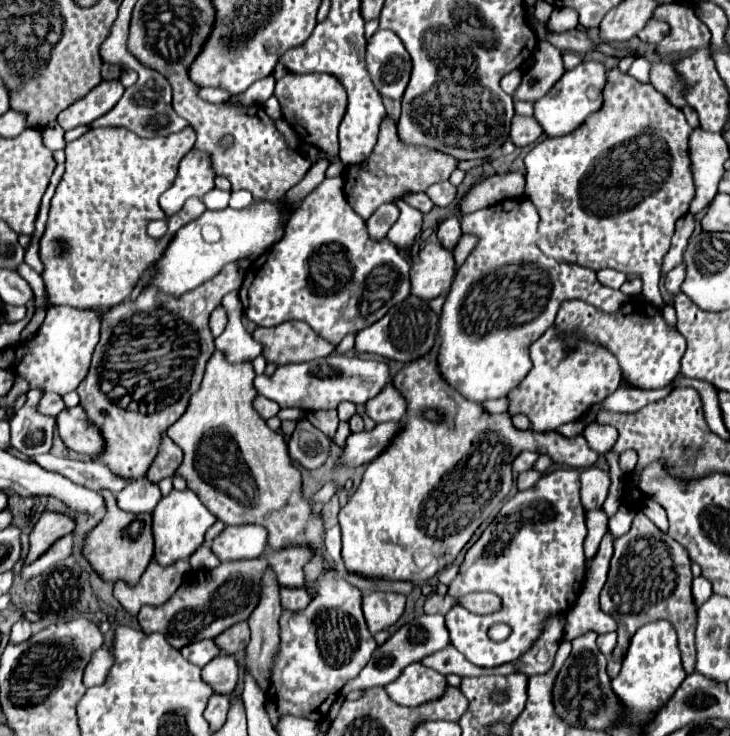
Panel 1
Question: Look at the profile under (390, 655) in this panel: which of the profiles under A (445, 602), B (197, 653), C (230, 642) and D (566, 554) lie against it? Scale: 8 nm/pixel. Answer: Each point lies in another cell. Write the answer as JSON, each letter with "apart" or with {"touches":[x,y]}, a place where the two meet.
{"A":{"touches":[433,614]},"B":"apart","C":"apart","D":{"touches":[447,629]}}

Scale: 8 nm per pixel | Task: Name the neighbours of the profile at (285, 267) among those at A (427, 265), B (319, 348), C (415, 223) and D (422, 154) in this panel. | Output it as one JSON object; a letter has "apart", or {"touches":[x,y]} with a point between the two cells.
{"A":{"touches":[410,277]},"B":{"touches":[305,323]},"C":{"touches":[394,244]},"D":{"touches":[349,203]}}

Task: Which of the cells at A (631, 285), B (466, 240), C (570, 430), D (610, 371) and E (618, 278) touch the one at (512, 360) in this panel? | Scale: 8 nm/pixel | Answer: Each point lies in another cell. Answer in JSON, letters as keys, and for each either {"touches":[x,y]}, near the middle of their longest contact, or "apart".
{"A":{"touches":[623,293]},"B":{"touches":[473,248]},"C":"apart","D":{"touches":[529,359]},"E":{"touches":[604,285]}}

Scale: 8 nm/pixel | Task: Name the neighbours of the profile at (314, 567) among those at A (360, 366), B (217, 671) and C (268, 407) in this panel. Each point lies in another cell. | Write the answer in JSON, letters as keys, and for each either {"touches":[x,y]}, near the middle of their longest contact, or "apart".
{"A":{"touches":[255,386]},"B":"apart","C":{"touches":[257,410]}}

